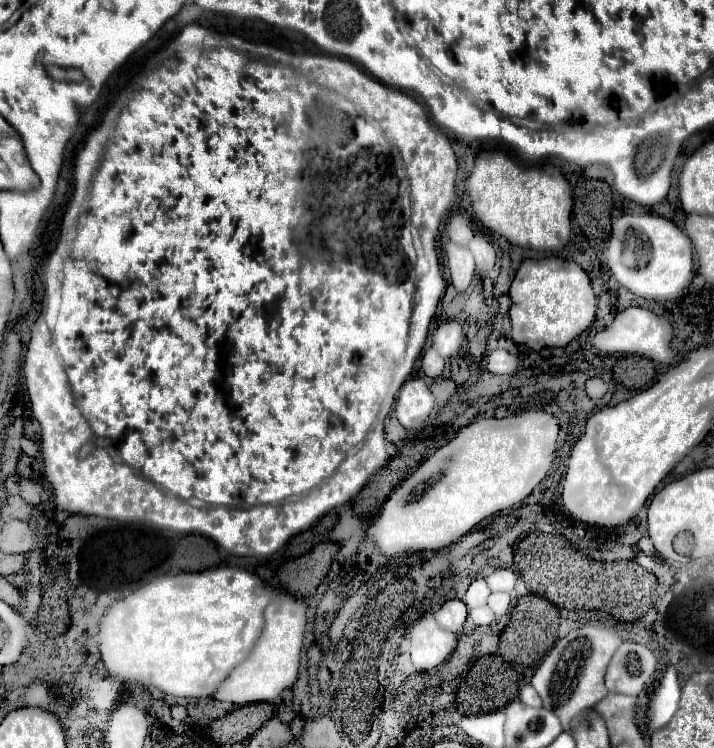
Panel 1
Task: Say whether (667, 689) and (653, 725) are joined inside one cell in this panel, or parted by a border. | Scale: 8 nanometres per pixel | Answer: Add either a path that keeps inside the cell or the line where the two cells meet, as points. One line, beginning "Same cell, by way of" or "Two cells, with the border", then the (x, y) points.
Same cell, by way of (662, 707)

